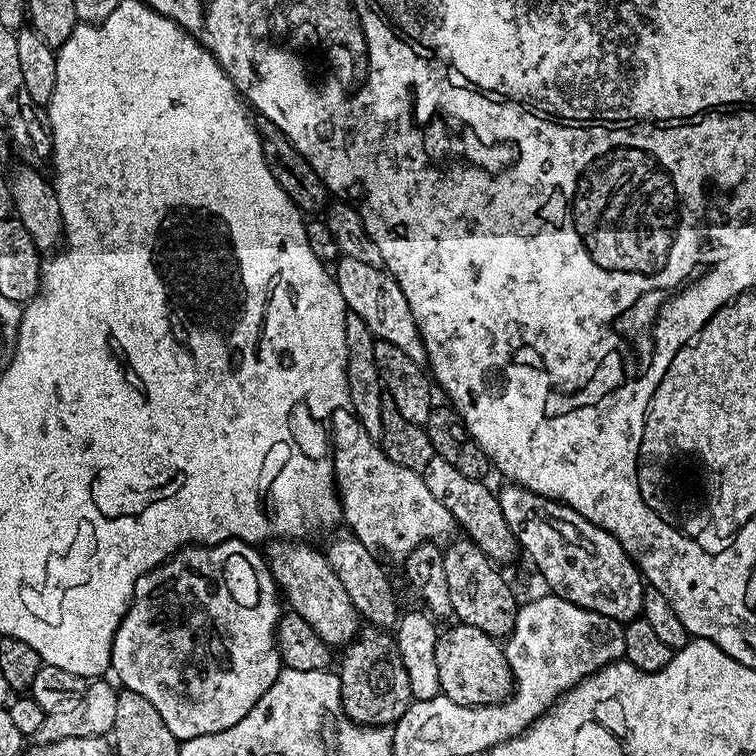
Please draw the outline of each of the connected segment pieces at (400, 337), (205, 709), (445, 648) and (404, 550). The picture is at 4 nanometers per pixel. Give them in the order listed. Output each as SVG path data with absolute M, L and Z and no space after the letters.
M340 256L337 261L336 268L334 264L334 279L349 313L362 318L362 322L366 322L377 340L385 340L390 342L390 346L398 346L402 354L423 365L426 357L420 328L414 322L414 314L410 314L410 302L406 302L406 294L402 294L396 279L383 267L358 262L358 258Z
M224 540L220 544L194 544L175 552L169 560L159 564L154 570L150 570L134 586L132 603L128 606L128 613L122 618L122 622L116 631L116 637L112 643L111 671L116 671L116 676L121 680L124 688L134 690L134 694L142 694L142 698L148 699L162 714L162 722L170 726L170 734L174 734L177 740L183 742L190 738L198 738L206 734L214 734L242 722L246 714L274 686L280 669L280 651L276 648L276 623L282 615L282 596L278 591L276 579L268 568L267 559L262 555L259 547L245 544L242 540Z
M453 623L453 628L448 628L439 633L434 646L434 658L438 662L438 682L441 693L450 698L450 702L477 708L483 704L501 704L508 699L514 691L514 677L510 662L506 662L506 654L499 639L490 634L482 634L478 626Z
M347 407L339 408L332 412L332 419L330 421L330 448L332 453L332 465L336 471L336 487L338 489L338 495L340 498L340 504L342 507L342 520L346 525L348 523L347 531L351 535L355 536L357 540L360 540L368 548L373 550L379 550L385 552L388 556L397 556L397 558L403 558L410 554L410 550L414 550L419 544L426 544L429 542L443 541L443 536L451 537L454 532L454 521L450 510L446 510L446 506L442 506L442 502L438 502L438 498L434 498L434 494L430 494L429 488L426 486L423 475L415 472L414 470L408 470L405 466L398 465L397 462L392 462L391 458L383 452L381 445L377 441L370 438L370 434L366 434L366 430L358 422L356 413L349 410Z

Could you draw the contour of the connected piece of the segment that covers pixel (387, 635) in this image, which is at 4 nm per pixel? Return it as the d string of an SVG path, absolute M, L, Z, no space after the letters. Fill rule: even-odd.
M371 626L365 627L351 644L343 649L344 661L338 667L340 705L356 724L361 726L392 726L412 705L410 678L402 666L393 633Z

